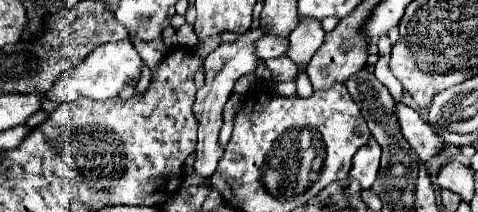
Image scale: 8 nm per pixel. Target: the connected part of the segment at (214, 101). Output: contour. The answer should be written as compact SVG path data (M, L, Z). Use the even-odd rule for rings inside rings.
M257 28L257 30L249 30L245 36L241 36L237 42L227 42L221 44L217 50L213 50L207 58L205 58L205 84L203 88L197 90L197 102L193 106L193 112L197 114L199 120L199 142L197 142L197 150L195 150L195 172L199 172L201 176L209 176L217 170L219 160L223 158L223 146L219 144L219 132L223 126L223 106L237 82L237 78L241 78L243 74L251 74L257 68L257 54L255 54L255 40L261 38L265 34L265 30Z

